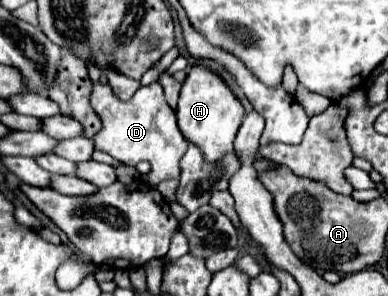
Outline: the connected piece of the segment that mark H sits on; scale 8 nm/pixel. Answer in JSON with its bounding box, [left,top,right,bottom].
[177,67,243,163]

